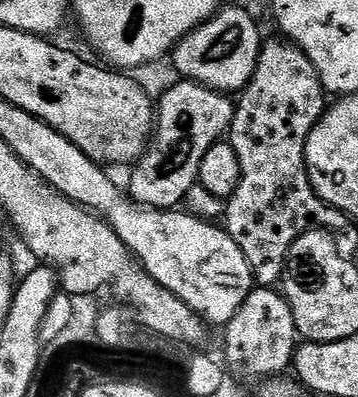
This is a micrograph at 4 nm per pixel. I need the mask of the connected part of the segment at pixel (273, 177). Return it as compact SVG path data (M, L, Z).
M268 39L259 49L259 61L253 78L247 83L235 104L235 117L229 129L229 142L237 154L241 166L241 182L227 200L225 227L227 233L241 246L241 254L251 267L252 277L260 285L275 286L280 283L287 251L301 233L310 232L316 226L323 226L327 220L328 205L313 190L305 166L305 142L311 127L323 117L325 89L319 81L313 62L301 49L286 39Z

